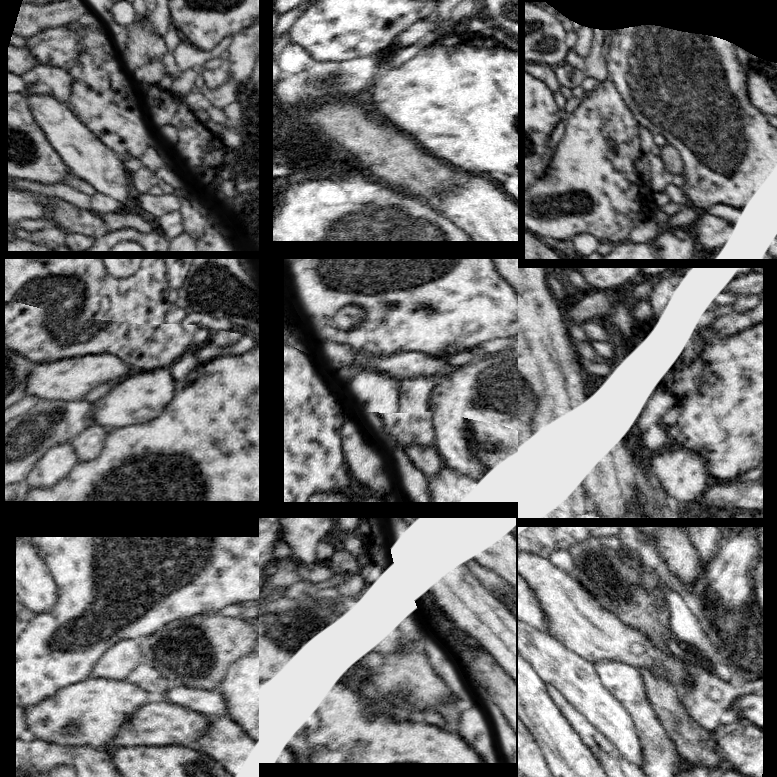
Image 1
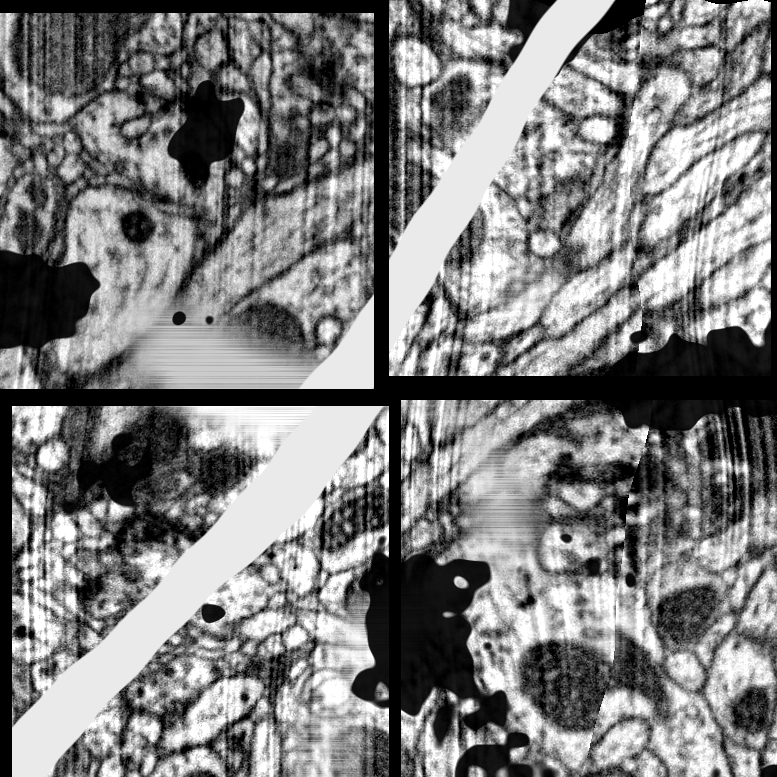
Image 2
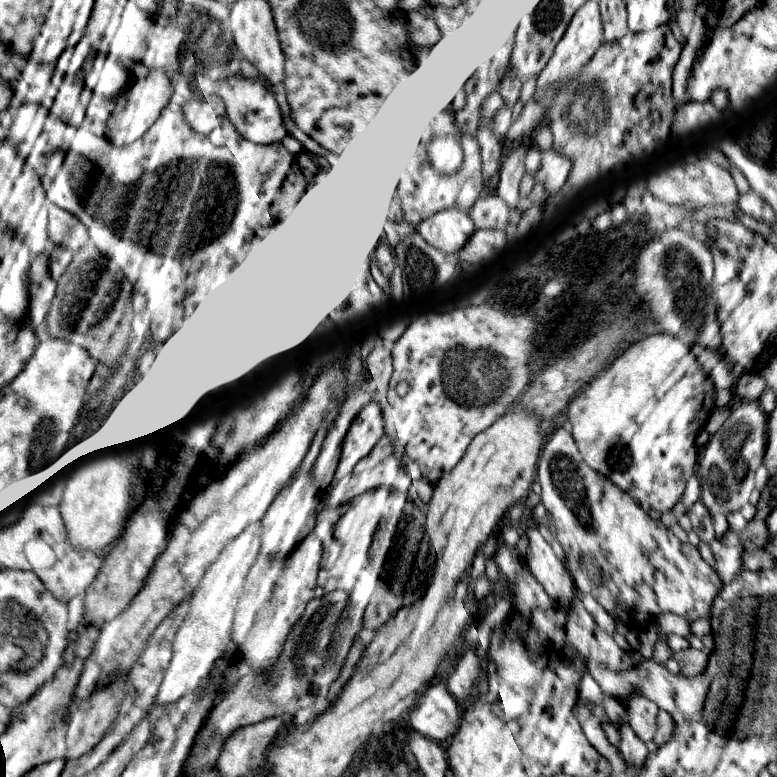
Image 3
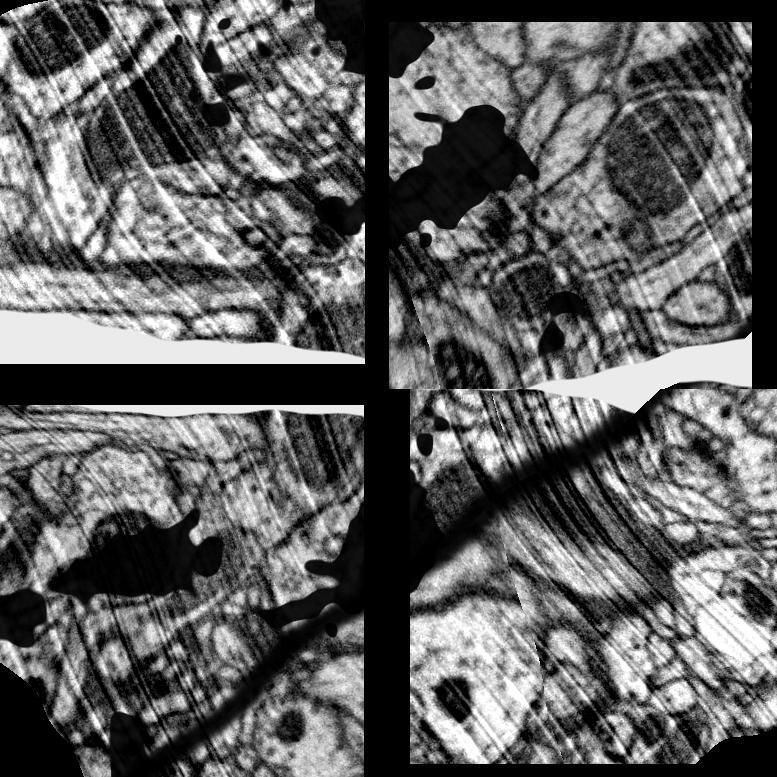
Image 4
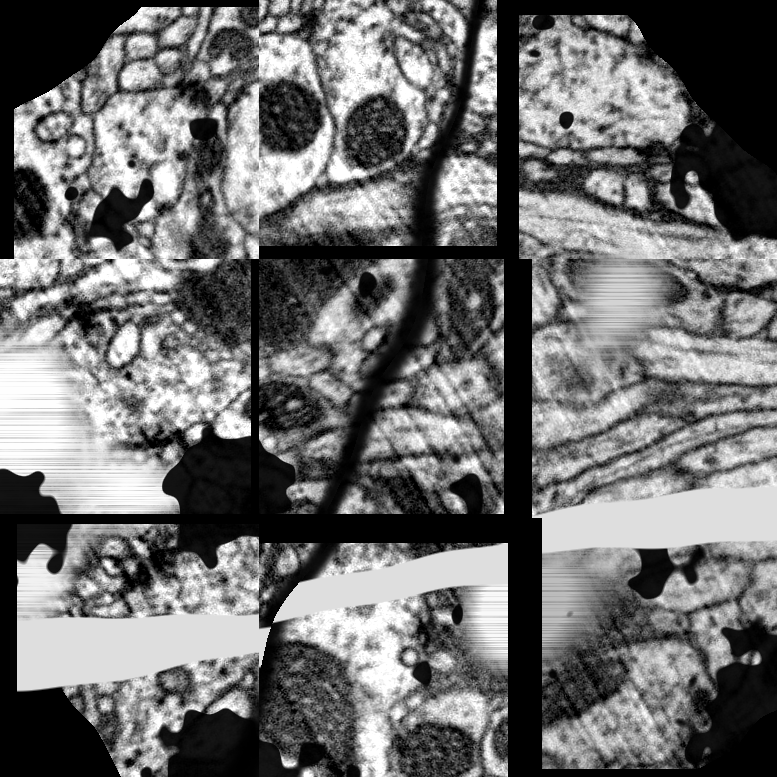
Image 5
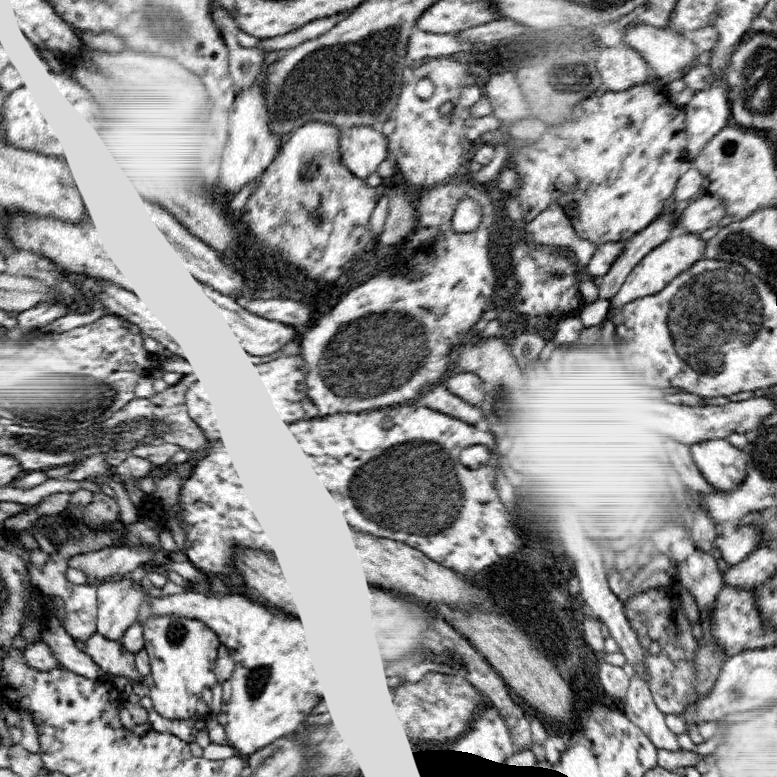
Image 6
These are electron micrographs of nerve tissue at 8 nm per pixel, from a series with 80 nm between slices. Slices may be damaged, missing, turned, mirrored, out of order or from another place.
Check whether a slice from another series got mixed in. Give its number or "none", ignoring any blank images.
none

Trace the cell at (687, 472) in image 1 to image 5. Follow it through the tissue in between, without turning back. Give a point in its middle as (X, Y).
(605, 186)

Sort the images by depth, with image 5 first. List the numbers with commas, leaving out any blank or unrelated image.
5, 3, 1, 2, 4, 6

